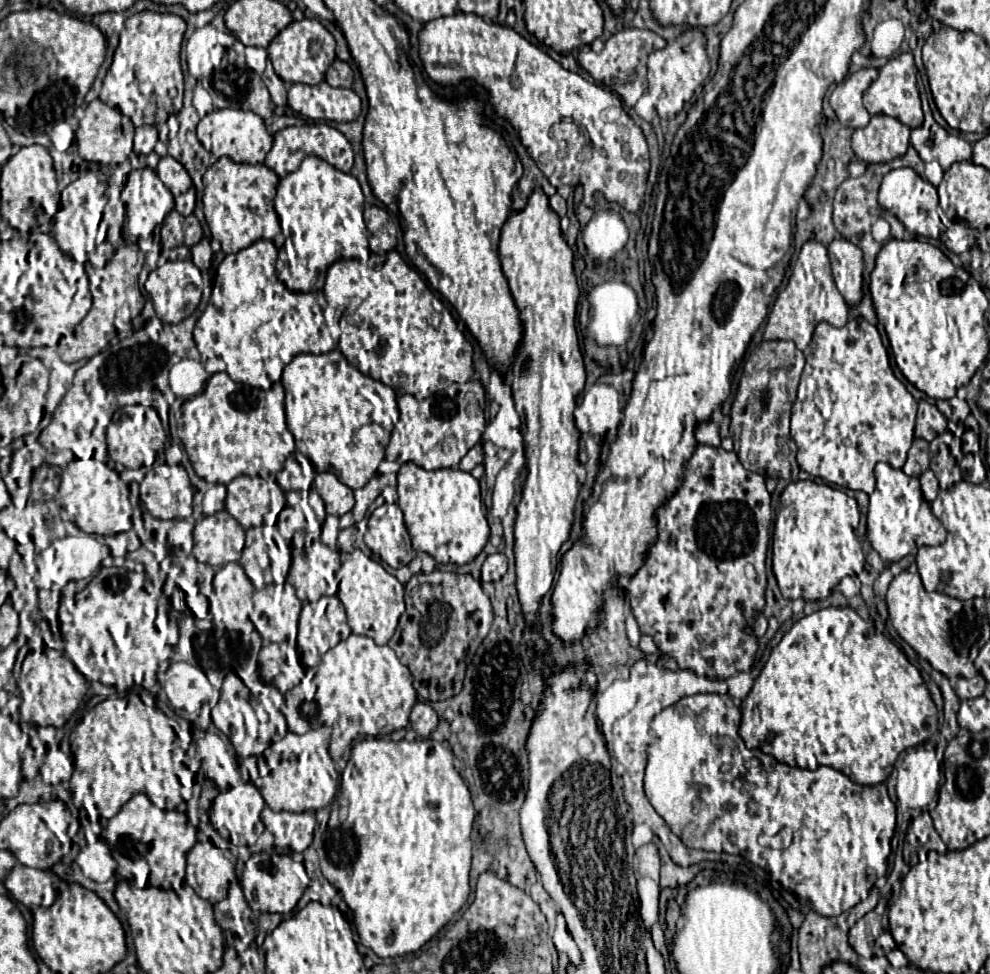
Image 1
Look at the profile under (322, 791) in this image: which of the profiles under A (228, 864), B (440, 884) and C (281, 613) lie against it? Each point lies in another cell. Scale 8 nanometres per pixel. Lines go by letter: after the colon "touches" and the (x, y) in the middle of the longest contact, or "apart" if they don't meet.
A: apart
B: touches (339, 783)
C: apart

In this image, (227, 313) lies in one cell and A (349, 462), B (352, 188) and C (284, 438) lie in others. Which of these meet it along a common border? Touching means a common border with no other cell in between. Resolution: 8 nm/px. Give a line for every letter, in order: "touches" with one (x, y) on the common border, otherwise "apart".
A: touches (303, 353)
B: touches (284, 283)
C: touches (245, 383)

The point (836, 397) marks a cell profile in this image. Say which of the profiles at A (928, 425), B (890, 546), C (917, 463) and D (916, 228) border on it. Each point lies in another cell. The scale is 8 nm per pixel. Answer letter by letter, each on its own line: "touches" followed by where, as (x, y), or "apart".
A: touches (916, 420)
B: touches (874, 474)
C: touches (907, 453)
D: apart

